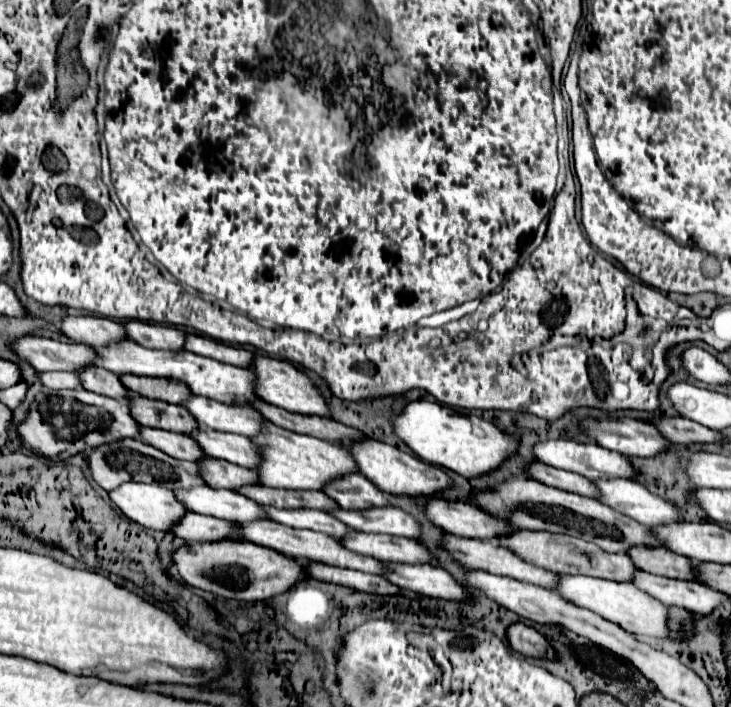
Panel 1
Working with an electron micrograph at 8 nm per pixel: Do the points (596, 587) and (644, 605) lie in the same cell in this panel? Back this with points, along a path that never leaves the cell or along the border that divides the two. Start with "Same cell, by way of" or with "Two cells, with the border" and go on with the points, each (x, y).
Same cell, by way of (618, 599)

